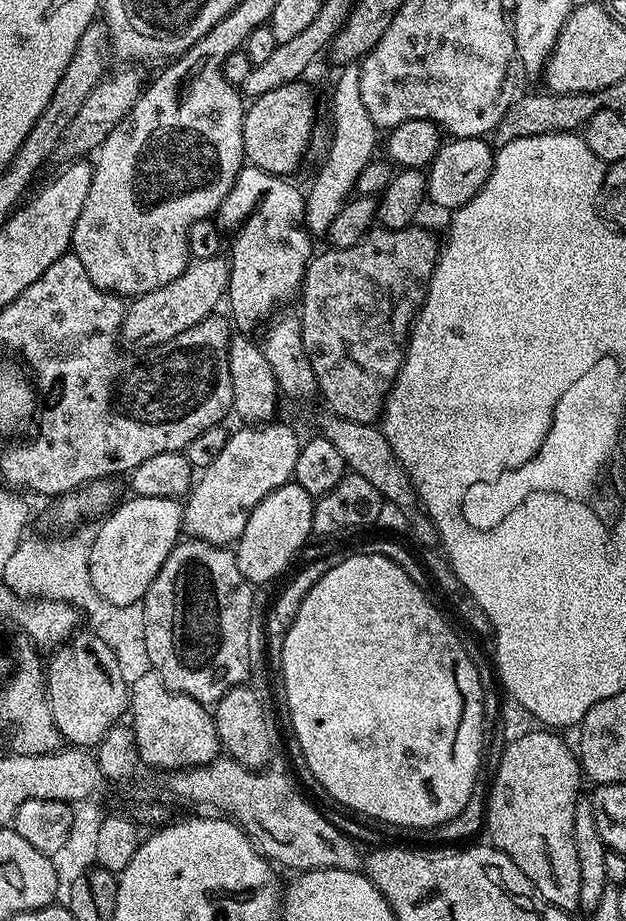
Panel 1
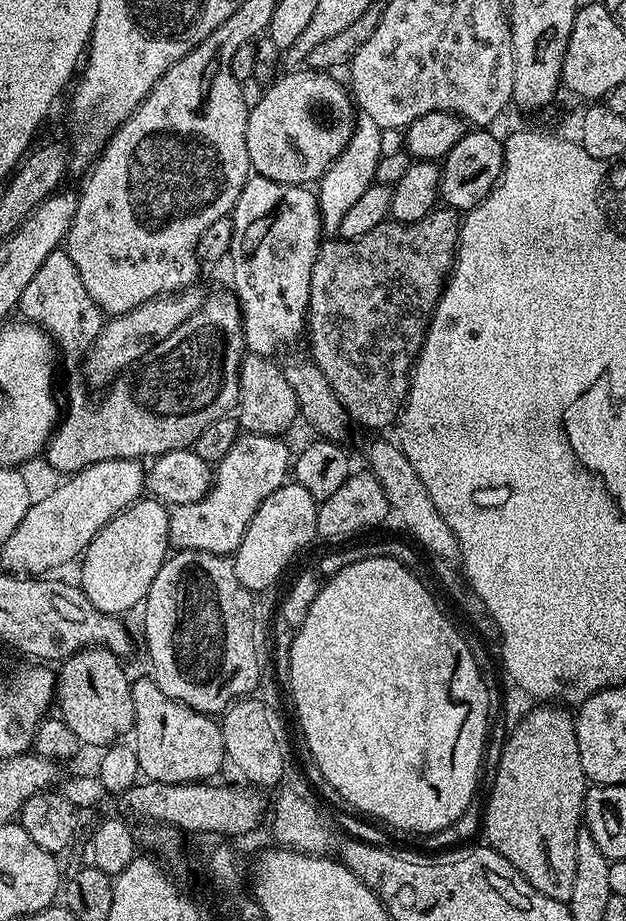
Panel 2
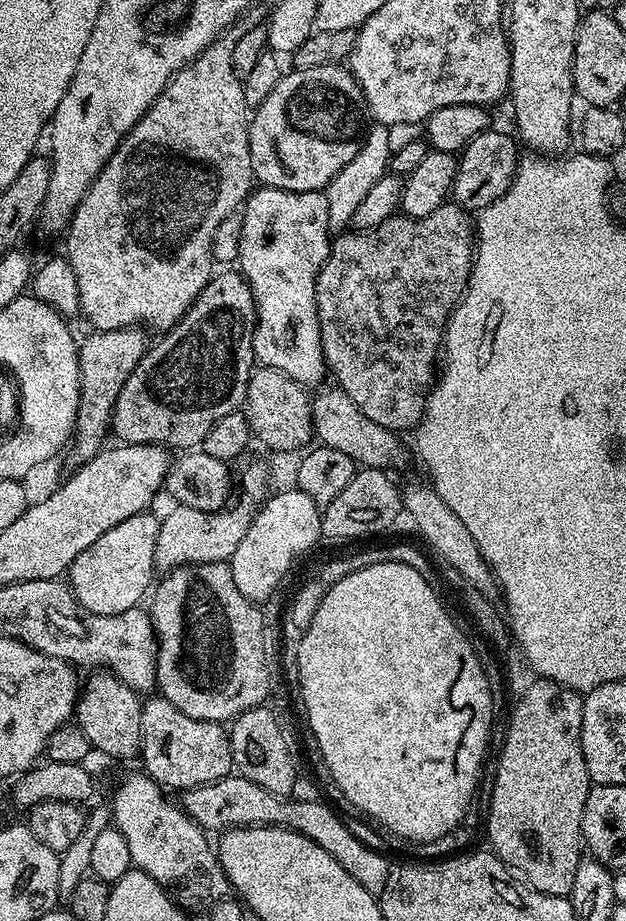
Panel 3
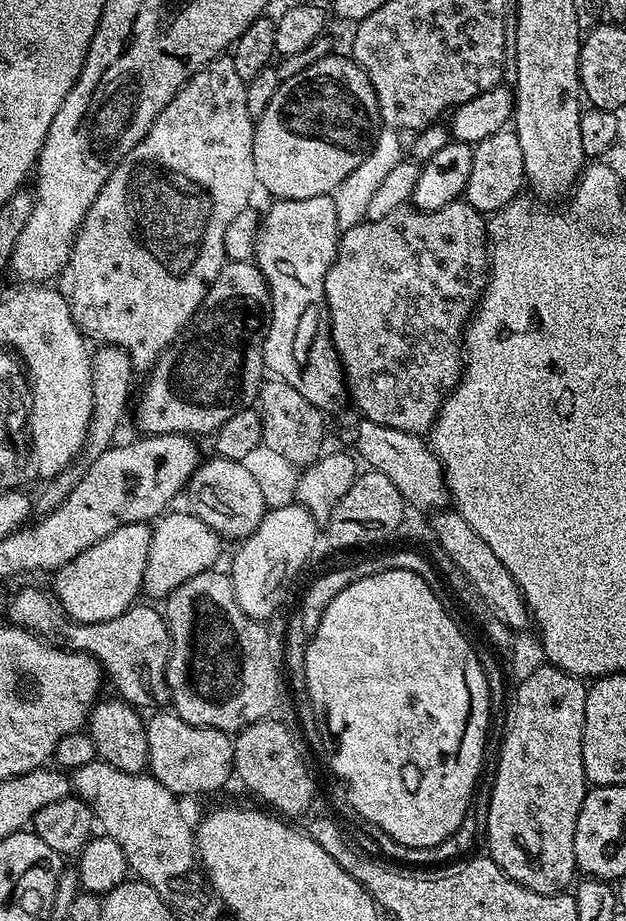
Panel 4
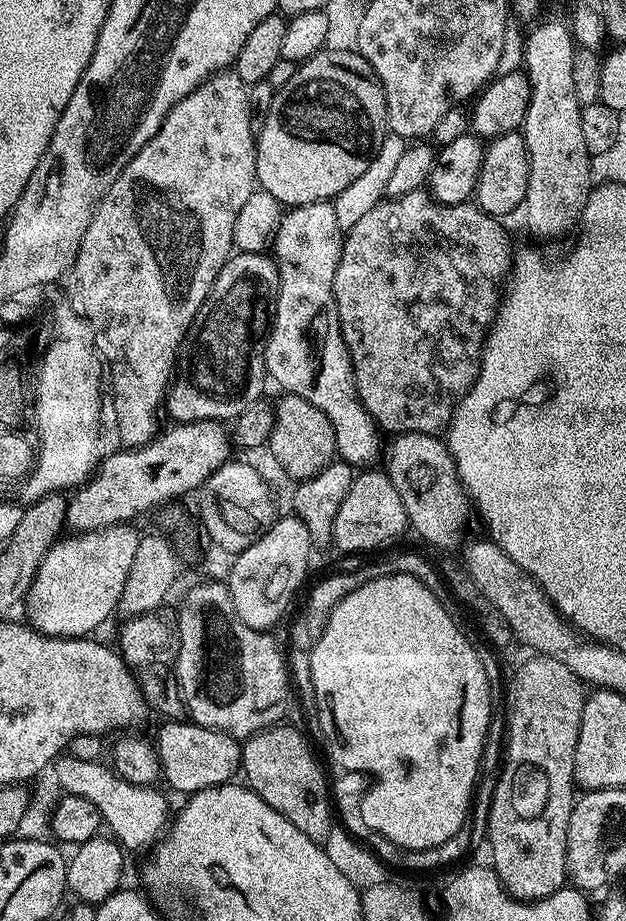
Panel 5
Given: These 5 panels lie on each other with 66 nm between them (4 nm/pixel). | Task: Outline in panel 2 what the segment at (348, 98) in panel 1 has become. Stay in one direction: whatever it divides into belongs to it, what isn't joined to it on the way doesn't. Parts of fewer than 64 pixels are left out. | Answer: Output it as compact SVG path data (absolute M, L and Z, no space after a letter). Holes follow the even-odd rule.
M363 114L355 117L352 125L352 137L348 145L338 154L338 158L331 164L318 181L316 200L320 204L320 231L325 237L332 238L339 233L342 217L348 213L350 206L366 194L366 190L373 184L378 170L378 162L385 151L385 133L374 122L374 118Z

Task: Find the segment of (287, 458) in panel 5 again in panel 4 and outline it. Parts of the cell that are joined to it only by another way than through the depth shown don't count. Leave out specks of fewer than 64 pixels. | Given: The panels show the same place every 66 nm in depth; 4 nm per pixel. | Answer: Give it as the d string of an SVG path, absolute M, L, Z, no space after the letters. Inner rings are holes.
M268 378L261 383L258 411L262 418L262 444L275 453L282 454L282 457L289 459L292 464L310 465L325 451L325 413L306 402L306 398L302 398L302 394L298 394L298 390L294 390L294 386L290 386L285 380Z

